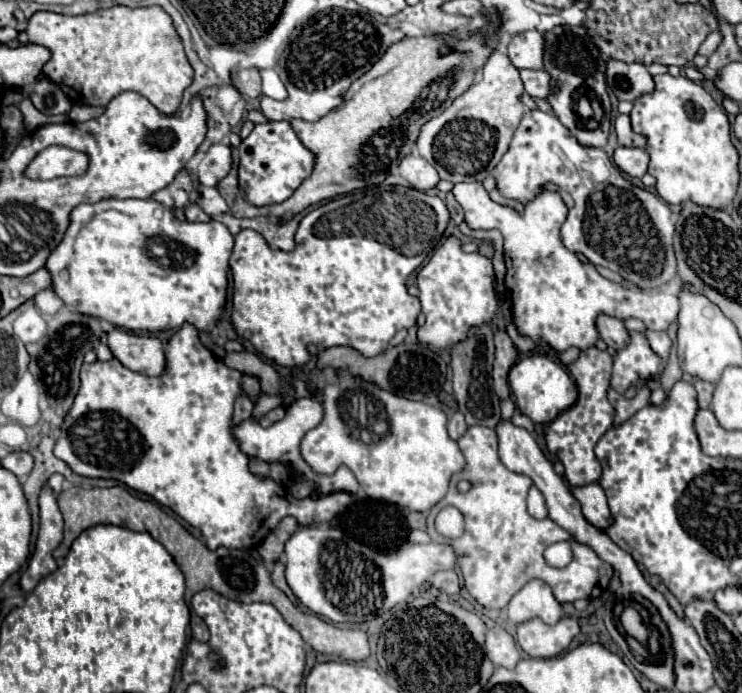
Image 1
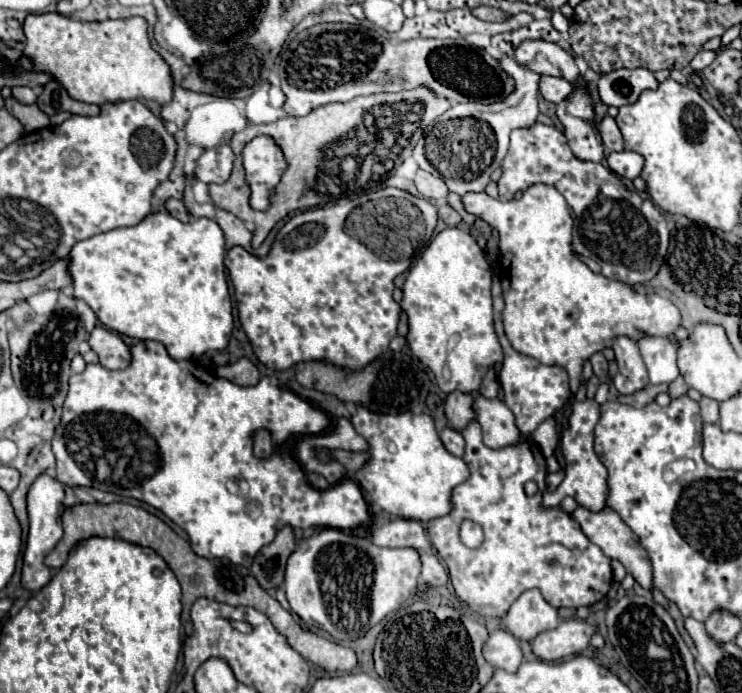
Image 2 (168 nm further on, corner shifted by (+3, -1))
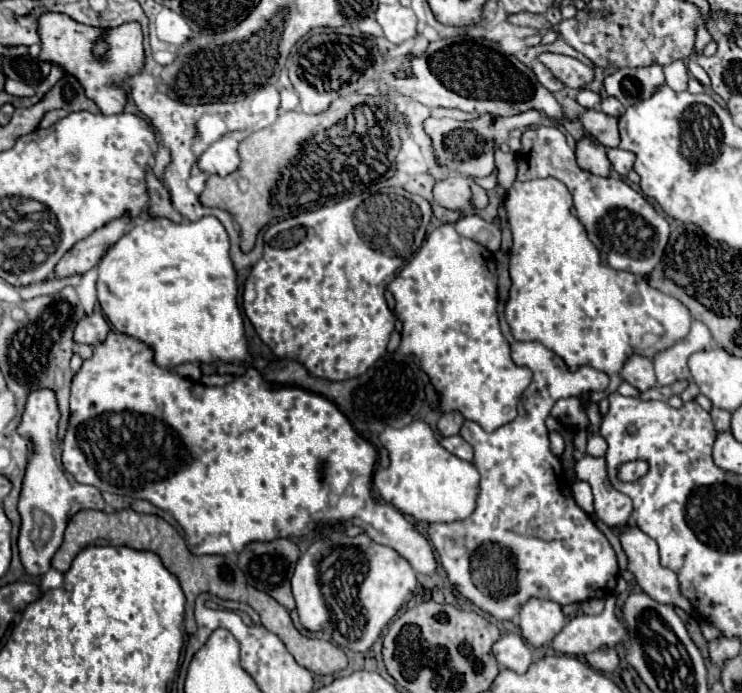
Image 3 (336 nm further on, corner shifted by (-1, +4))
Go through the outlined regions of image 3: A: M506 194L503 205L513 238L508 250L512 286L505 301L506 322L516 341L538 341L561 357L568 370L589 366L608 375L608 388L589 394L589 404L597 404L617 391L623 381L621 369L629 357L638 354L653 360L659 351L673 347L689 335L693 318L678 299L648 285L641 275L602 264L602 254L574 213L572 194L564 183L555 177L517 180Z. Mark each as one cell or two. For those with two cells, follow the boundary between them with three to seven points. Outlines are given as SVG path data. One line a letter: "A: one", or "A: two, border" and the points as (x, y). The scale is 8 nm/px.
A: one

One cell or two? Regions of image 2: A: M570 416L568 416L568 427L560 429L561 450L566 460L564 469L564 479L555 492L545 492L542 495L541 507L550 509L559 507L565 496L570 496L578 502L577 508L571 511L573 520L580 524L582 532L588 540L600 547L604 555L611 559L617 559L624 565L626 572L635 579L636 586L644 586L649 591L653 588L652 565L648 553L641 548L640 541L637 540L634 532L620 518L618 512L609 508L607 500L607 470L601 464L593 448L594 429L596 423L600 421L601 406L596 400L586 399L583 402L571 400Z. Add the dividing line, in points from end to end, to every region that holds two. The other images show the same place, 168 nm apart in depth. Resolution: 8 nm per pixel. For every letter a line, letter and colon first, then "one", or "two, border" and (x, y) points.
A: two, border (579, 505), (593, 510), (598, 510), (606, 505)

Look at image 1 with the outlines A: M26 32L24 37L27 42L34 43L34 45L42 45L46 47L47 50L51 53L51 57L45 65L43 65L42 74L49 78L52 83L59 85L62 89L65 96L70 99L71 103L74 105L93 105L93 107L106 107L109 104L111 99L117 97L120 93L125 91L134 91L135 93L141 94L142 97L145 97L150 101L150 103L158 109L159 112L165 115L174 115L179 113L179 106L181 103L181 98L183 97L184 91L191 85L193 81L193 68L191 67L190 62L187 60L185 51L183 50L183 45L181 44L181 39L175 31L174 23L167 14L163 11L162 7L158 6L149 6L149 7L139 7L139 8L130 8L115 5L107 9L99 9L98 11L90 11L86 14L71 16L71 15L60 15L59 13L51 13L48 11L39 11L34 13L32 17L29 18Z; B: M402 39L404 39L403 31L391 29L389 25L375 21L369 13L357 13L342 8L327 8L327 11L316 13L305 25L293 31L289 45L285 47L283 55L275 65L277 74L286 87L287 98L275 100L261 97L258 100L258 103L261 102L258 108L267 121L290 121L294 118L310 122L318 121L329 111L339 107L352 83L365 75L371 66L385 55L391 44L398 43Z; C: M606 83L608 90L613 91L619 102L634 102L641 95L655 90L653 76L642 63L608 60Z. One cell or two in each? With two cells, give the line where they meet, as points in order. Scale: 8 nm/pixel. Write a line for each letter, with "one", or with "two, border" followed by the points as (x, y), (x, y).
A: one
B: one
C: one

